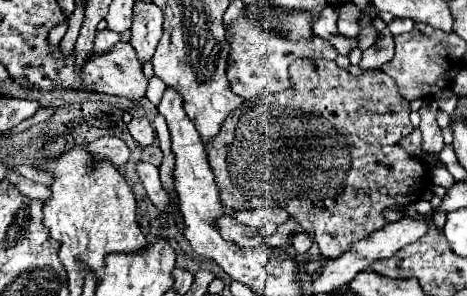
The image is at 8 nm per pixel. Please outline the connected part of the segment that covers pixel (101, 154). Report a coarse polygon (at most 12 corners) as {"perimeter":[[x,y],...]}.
{"perimeter":[[116,136],[88,144],[90,154],[122,168],[130,156],[126,142]]}

